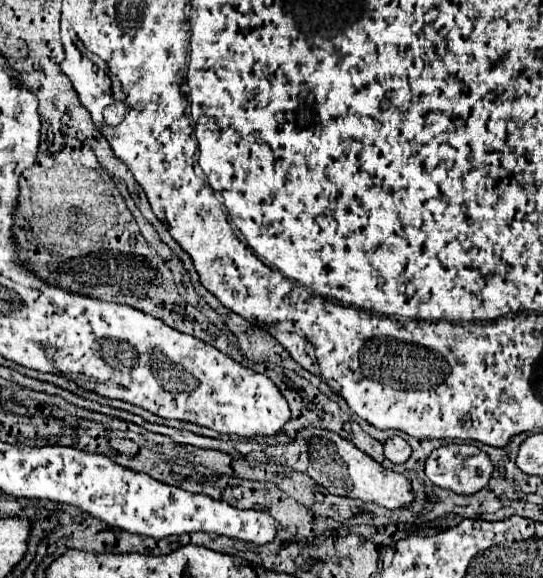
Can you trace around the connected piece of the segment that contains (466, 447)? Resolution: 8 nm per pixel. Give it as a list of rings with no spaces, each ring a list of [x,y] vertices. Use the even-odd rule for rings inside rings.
[[[448,444],[448,446],[436,448],[426,458],[426,476],[440,488],[452,490],[456,494],[474,494],[474,492],[482,490],[490,482],[490,478],[492,478],[492,462],[474,444]]]

